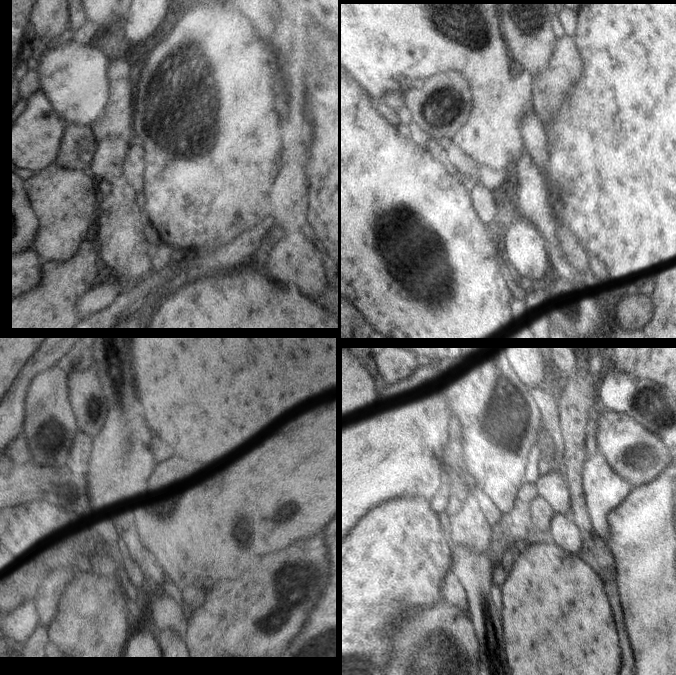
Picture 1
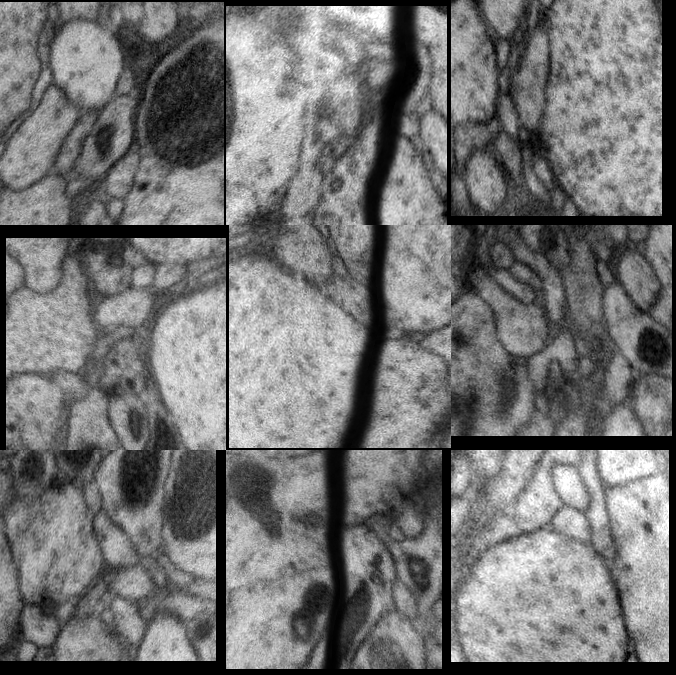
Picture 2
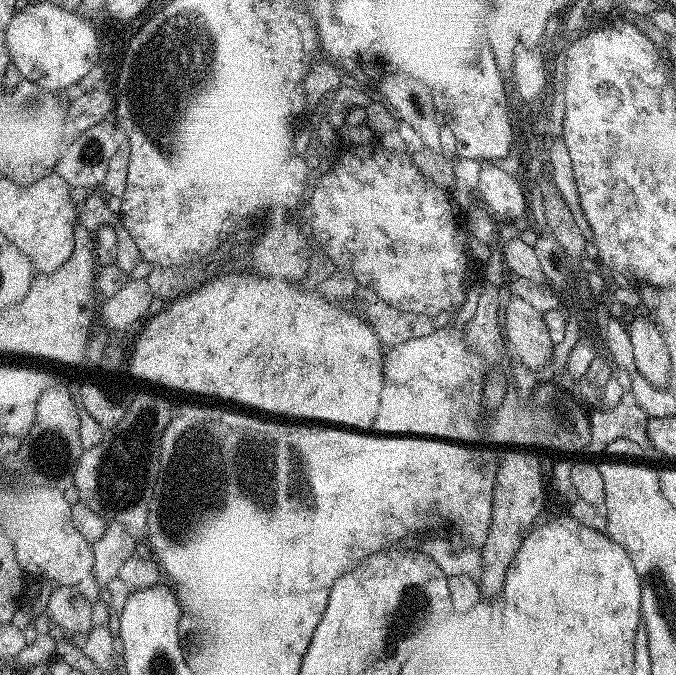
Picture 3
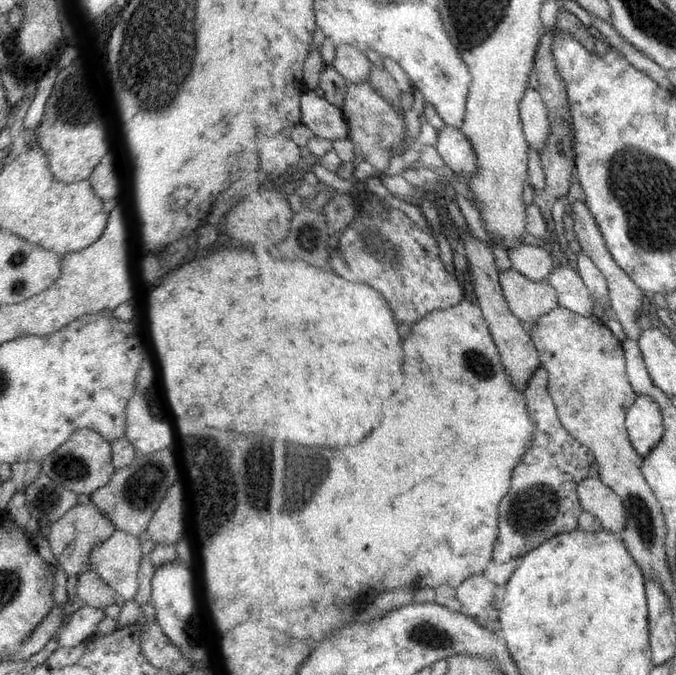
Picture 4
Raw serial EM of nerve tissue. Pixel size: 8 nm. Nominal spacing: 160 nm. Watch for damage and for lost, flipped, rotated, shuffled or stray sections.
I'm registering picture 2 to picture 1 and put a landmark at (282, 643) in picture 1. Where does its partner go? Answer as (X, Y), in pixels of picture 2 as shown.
(317, 649)

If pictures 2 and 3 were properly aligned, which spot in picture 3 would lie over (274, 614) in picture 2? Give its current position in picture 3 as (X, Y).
(266, 635)

